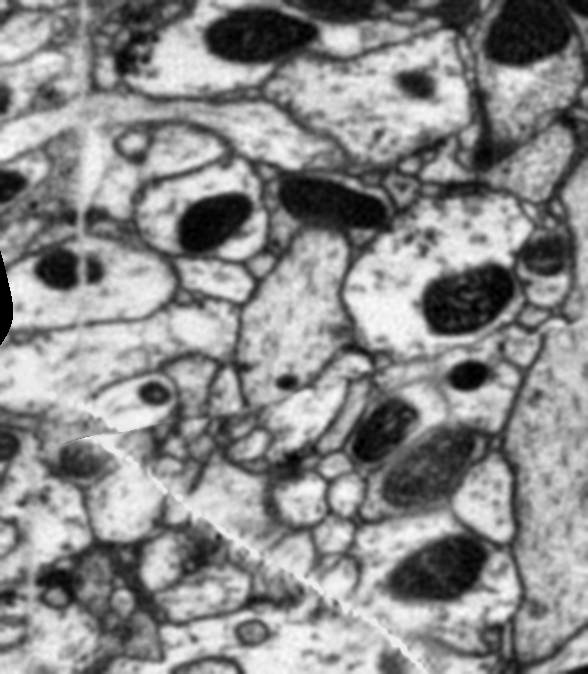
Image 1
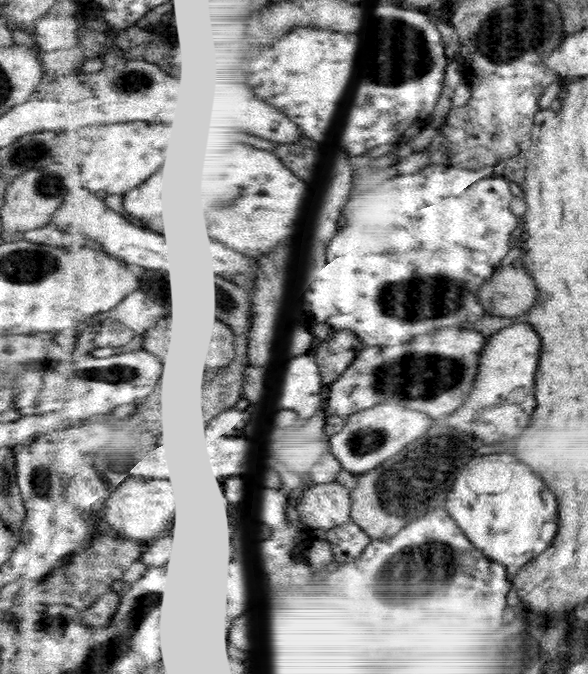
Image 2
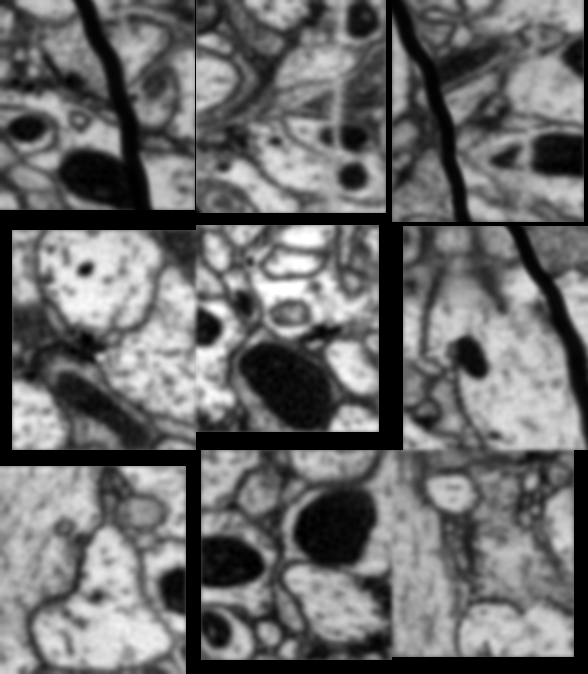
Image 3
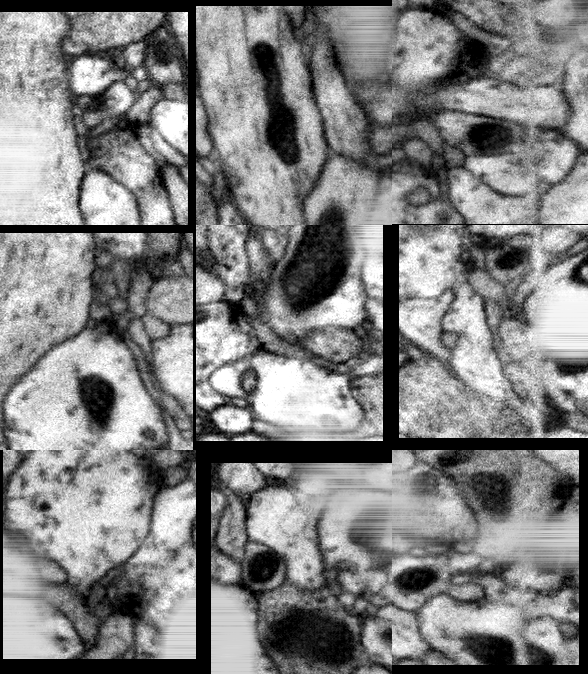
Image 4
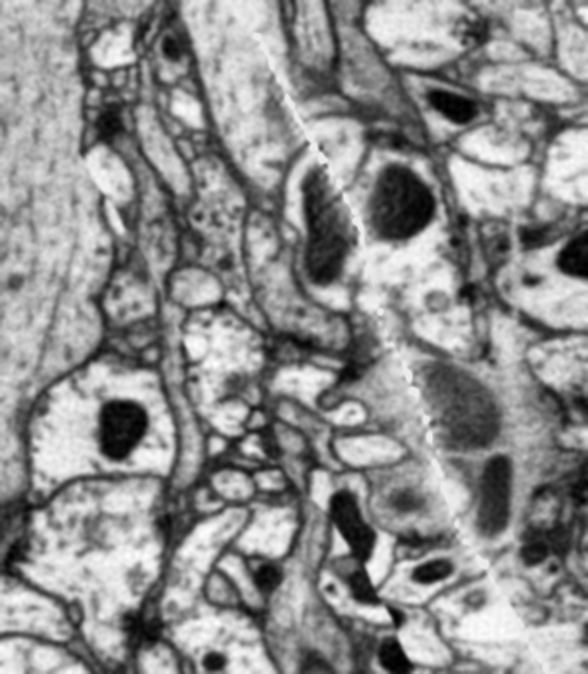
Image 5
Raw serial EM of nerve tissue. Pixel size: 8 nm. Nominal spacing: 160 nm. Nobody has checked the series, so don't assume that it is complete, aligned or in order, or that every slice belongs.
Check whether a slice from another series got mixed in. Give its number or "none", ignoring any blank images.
none

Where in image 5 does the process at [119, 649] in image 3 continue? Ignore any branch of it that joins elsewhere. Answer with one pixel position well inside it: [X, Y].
[111, 417]

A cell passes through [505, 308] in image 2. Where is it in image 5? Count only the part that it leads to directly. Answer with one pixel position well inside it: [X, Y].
[192, 288]

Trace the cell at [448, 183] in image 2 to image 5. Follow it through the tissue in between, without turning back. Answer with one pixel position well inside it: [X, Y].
[107, 178]

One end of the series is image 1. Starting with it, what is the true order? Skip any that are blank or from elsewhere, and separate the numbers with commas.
1, 2, 3, 4, 5

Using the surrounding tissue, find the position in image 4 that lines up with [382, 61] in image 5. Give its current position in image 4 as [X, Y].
[398, 88]

